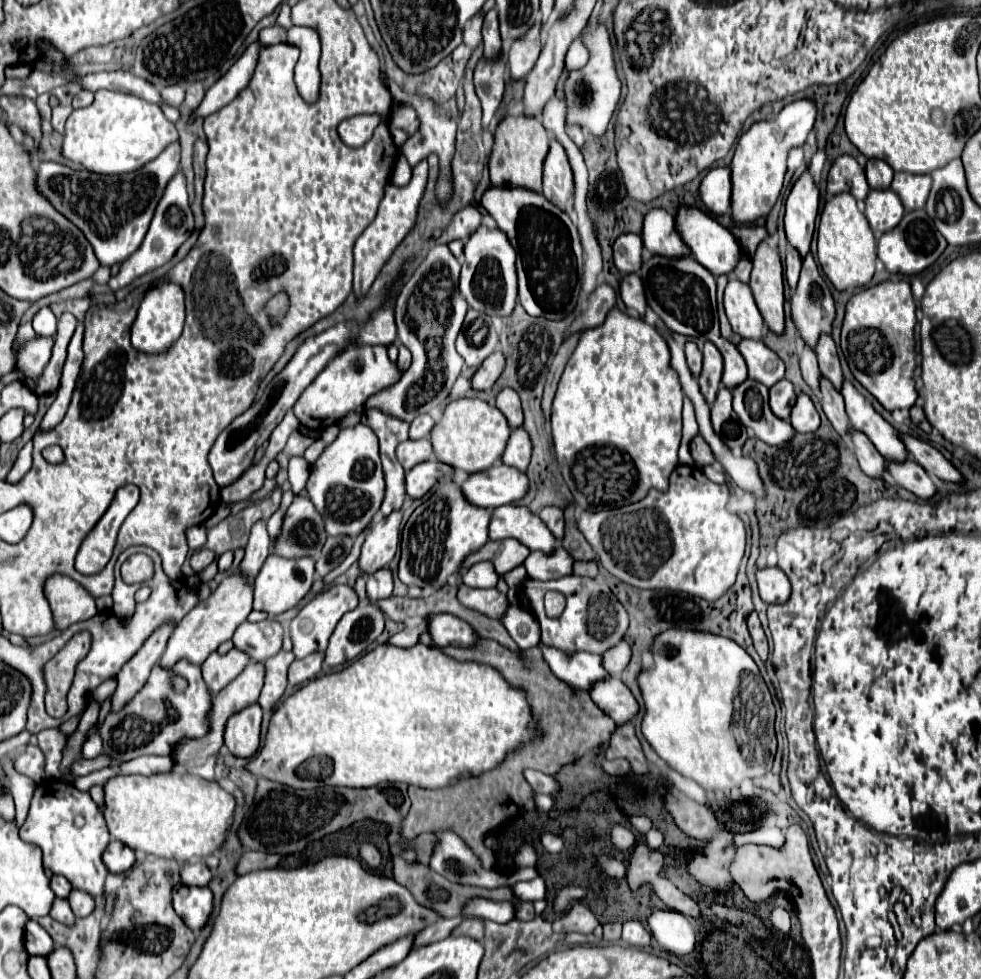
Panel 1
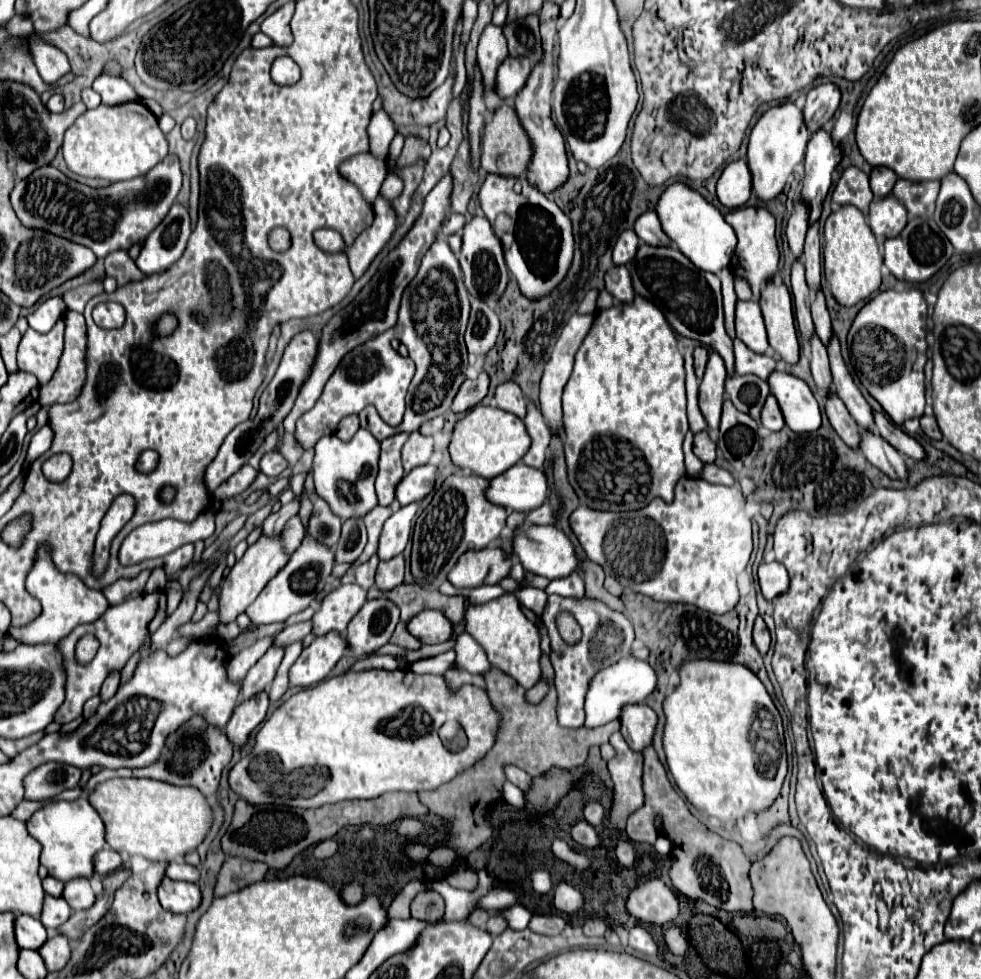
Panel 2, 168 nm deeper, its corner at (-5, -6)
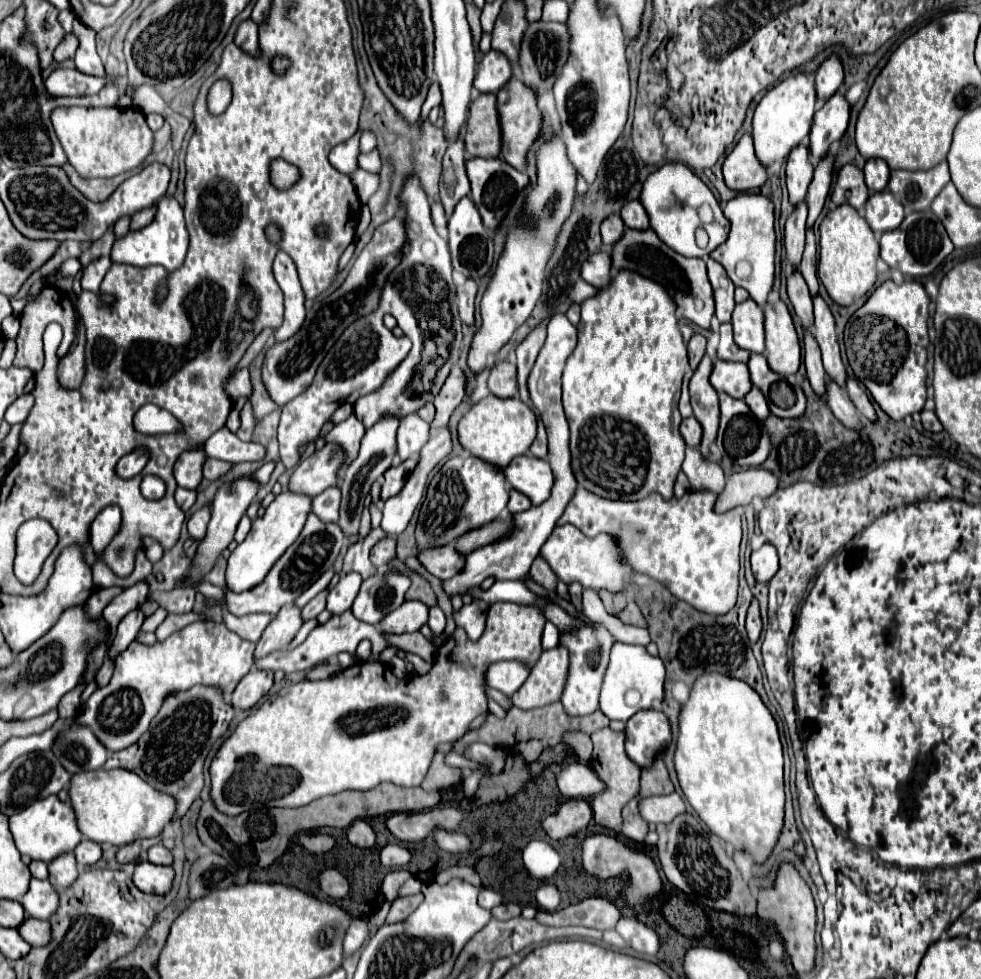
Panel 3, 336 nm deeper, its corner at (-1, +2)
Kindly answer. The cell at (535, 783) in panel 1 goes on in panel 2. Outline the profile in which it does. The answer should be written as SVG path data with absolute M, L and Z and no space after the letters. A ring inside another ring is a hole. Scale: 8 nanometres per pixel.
M507 764L507 766L503 766L503 770L505 770L507 780L513 782L515 786L519 786L521 790L527 790L531 786L531 776L527 776L527 772L523 772L521 768L517 768L513 764Z

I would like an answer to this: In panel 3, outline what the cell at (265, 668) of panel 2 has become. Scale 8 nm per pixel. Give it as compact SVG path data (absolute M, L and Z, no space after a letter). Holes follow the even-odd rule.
M295 606L281 608L279 614L265 628L261 640L257 642L255 660L261 660L275 650L287 648L287 644L293 640L293 636L301 628L301 624L303 624L303 620L299 616L299 608L295 608Z

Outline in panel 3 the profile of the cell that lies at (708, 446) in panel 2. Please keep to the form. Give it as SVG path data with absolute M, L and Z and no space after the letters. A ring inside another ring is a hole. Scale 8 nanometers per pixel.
M691 416L691 418L685 418L683 424L681 424L681 436L683 440L687 442L687 446L693 446L693 448L699 448L701 444L701 424Z

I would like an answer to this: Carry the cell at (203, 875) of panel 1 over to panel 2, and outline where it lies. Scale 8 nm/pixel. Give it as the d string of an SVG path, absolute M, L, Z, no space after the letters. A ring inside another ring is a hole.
M169 862L165 868L165 876L171 880L187 880L187 882L197 882L199 880L199 870L195 866L189 866L185 862Z

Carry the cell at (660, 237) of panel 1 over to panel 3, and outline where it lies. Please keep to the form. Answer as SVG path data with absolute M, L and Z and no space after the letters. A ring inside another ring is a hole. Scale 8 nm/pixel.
M639 200L625 204L621 210L621 218L623 218L625 226L629 226L629 228L635 228L635 230L649 228L649 216L647 216L647 212Z

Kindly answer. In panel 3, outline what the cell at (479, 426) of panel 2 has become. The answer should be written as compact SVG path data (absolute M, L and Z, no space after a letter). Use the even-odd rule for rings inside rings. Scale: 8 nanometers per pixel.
M489 394L487 398L479 400L471 406L471 410L459 420L457 426L459 444L471 452L473 456L497 466L505 468L515 456L521 456L529 450L531 442L537 434L537 420L535 414L527 404L523 404L519 398L497 398Z

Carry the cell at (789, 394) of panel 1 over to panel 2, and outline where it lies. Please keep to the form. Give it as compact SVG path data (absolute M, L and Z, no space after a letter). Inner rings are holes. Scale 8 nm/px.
M767 396L765 404L763 404L763 410L761 410L761 426L765 426L771 432L777 432L779 428L785 426L783 414L779 412L779 404L775 404L775 398L773 396Z

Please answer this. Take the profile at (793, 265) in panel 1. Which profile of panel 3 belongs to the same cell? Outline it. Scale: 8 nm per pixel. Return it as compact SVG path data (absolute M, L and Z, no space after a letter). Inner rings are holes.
M799 144L795 152L787 158L787 190L789 190L789 204L801 204L807 196L807 188L811 184L811 172L815 170L809 150L805 144Z

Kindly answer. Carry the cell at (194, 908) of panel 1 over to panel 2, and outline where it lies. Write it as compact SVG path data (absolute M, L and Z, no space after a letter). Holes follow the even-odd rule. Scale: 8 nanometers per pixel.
M163 878L161 884L157 886L157 896L161 906L175 914L187 914L201 904L201 892L197 884L183 880Z

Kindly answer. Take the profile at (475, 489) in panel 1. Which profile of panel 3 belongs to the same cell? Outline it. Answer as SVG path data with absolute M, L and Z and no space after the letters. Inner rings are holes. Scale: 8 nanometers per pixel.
M523 454L511 460L511 464L503 470L505 480L517 492L523 492L535 506L547 500L553 486L553 474L547 460Z

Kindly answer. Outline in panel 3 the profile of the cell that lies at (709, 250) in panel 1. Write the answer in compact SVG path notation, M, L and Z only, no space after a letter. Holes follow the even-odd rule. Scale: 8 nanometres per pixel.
M665 164L655 170L643 184L641 204L645 206L651 220L651 228L657 232L657 236L681 256L707 258L709 252L721 246L729 234L729 220L723 216L713 192L685 164ZM699 228L709 234L707 248L697 246L695 232Z

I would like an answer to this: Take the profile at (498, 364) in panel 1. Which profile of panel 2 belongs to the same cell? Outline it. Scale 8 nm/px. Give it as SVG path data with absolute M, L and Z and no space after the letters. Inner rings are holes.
M479 374L475 380L465 380L461 384L457 396L453 398L451 410L455 414L471 410L475 404L479 404L483 400L483 396L487 394L487 388L489 388L489 376L487 374Z

